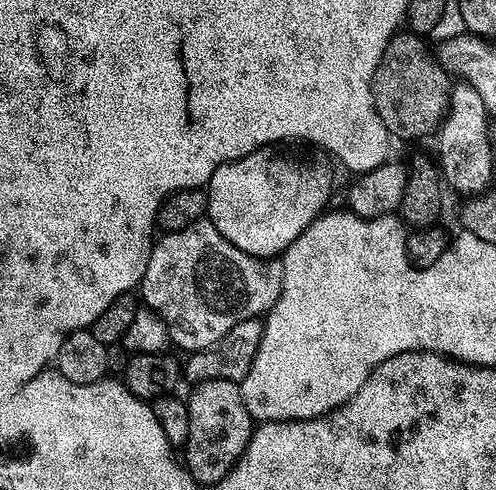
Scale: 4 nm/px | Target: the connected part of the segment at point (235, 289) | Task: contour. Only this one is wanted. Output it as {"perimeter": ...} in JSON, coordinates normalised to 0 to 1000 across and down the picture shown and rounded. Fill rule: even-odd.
{"perimeter":[[[403,451],[373,467],[323,478],[310,490],[300,541],[292,541],[288,571],[276,594],[284,610],[288,600],[286,616],[333,655],[347,702],[355,710],[361,706],[369,720],[383,720],[446,696],[446,688],[454,688],[454,680],[462,680],[462,671],[470,671],[478,655],[536,645],[569,588],[569,527],[520,529],[516,520],[494,516],[478,508],[478,500],[454,492],[454,484],[438,476],[423,451]]]}

